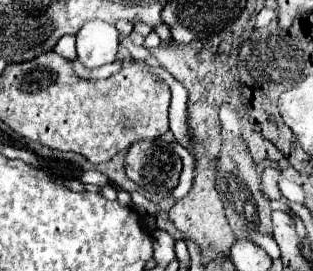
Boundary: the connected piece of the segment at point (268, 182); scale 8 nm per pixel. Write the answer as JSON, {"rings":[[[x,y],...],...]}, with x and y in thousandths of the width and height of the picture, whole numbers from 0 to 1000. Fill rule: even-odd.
{"rings":[[[847,624],[840,646],[834,646],[834,712],[840,727],[866,734],[866,742],[891,742],[898,734],[898,712],[891,712],[891,690],[885,690],[885,653],[891,653],[891,631],[885,624]]]}

